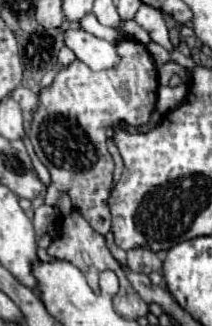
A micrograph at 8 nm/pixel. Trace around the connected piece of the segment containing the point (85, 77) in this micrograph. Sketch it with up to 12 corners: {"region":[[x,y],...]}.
{"region":[[145,45],[121,63],[63,67],[39,91],[29,139],[51,173],[69,193],[111,229],[107,129],[139,127],[157,103]]}

